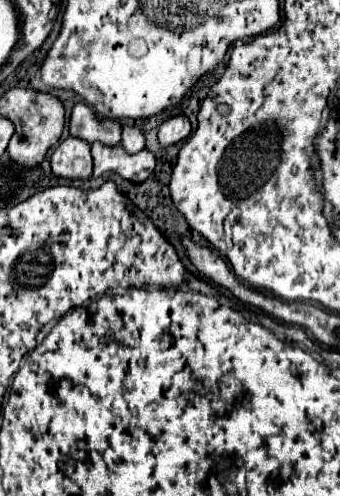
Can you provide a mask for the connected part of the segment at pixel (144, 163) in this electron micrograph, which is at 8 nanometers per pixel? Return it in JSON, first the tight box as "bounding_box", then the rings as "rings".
{"bounding_box":[91,141,157,183],"rings":[[[95,141],[91,143],[91,153],[93,153],[93,177],[101,177],[103,173],[113,171],[131,183],[143,183],[157,165],[155,155],[147,149],[129,155],[121,145],[109,147],[99,145],[99,141]]]}

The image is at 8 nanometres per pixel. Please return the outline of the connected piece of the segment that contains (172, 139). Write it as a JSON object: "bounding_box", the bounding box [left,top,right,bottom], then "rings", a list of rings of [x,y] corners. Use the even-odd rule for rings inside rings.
{"bounding_box":[159,113,191,147],"rings":[[[183,113],[175,115],[175,117],[169,117],[167,121],[161,123],[161,127],[159,127],[159,143],[163,147],[169,147],[169,145],[175,145],[175,143],[183,141],[189,133],[191,133],[189,119]]]}

